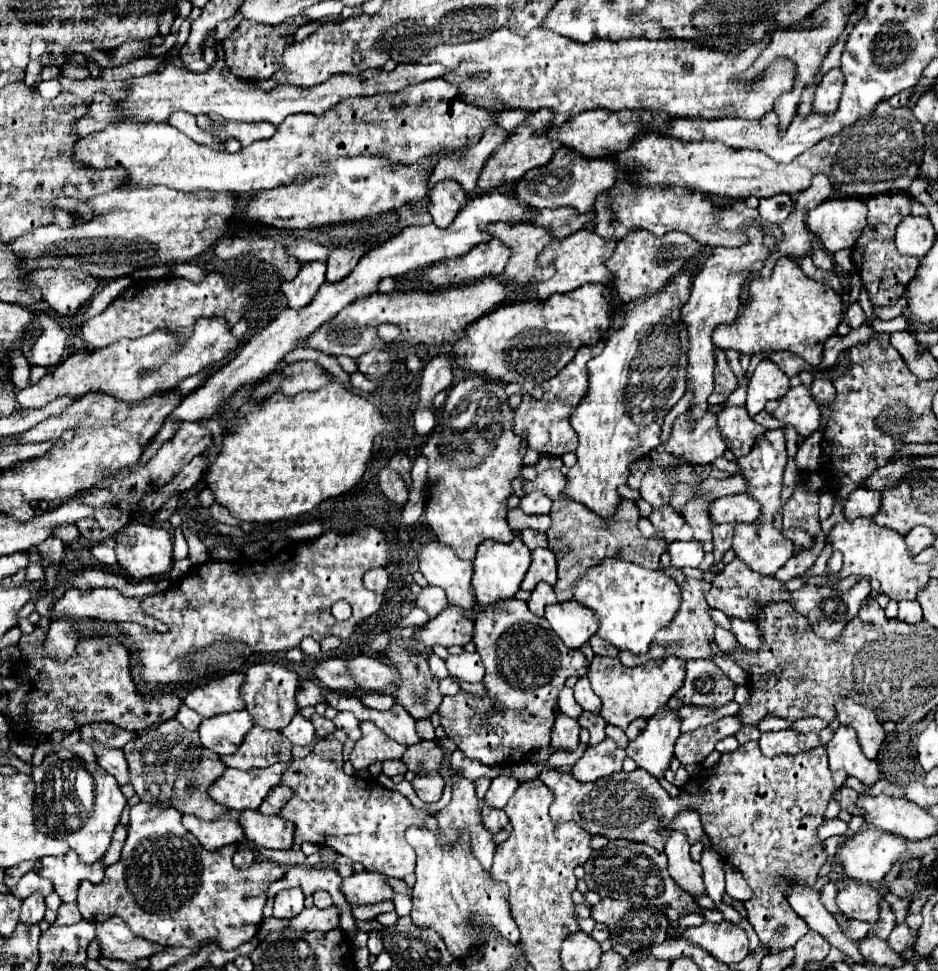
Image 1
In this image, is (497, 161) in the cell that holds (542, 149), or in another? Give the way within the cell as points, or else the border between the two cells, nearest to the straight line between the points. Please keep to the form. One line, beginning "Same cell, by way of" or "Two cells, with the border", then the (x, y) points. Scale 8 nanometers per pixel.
Same cell, by way of (533, 147), (515, 158)

